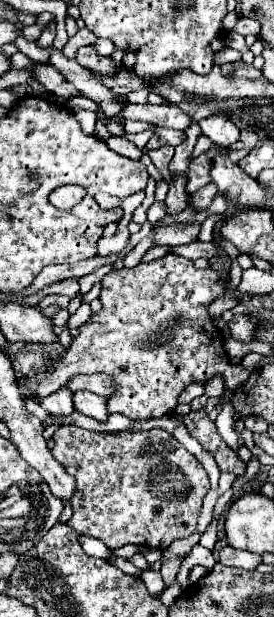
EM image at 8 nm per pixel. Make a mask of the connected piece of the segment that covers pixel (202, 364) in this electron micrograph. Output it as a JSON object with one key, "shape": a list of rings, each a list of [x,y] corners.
{"shape":[[[166,254],[160,260],[138,264],[134,268],[114,270],[102,278],[102,310],[92,316],[92,320],[80,326],[80,334],[74,336],[72,346],[60,360],[50,362],[50,370],[36,378],[38,390],[34,398],[44,398],[58,388],[62,388],[74,374],[94,374],[104,372],[112,376],[114,394],[108,396],[108,412],[110,414],[124,414],[132,420],[142,418],[160,418],[176,408],[176,398],[180,392],[192,384],[206,384],[214,376],[222,376],[230,390],[236,390],[250,372],[244,372],[240,366],[232,366],[230,358],[224,350],[224,336],[216,334],[218,328],[214,320],[208,316],[206,306],[224,296],[226,292],[226,278],[228,270],[214,270],[206,268],[200,270],[194,266],[192,260],[176,254]]]}

